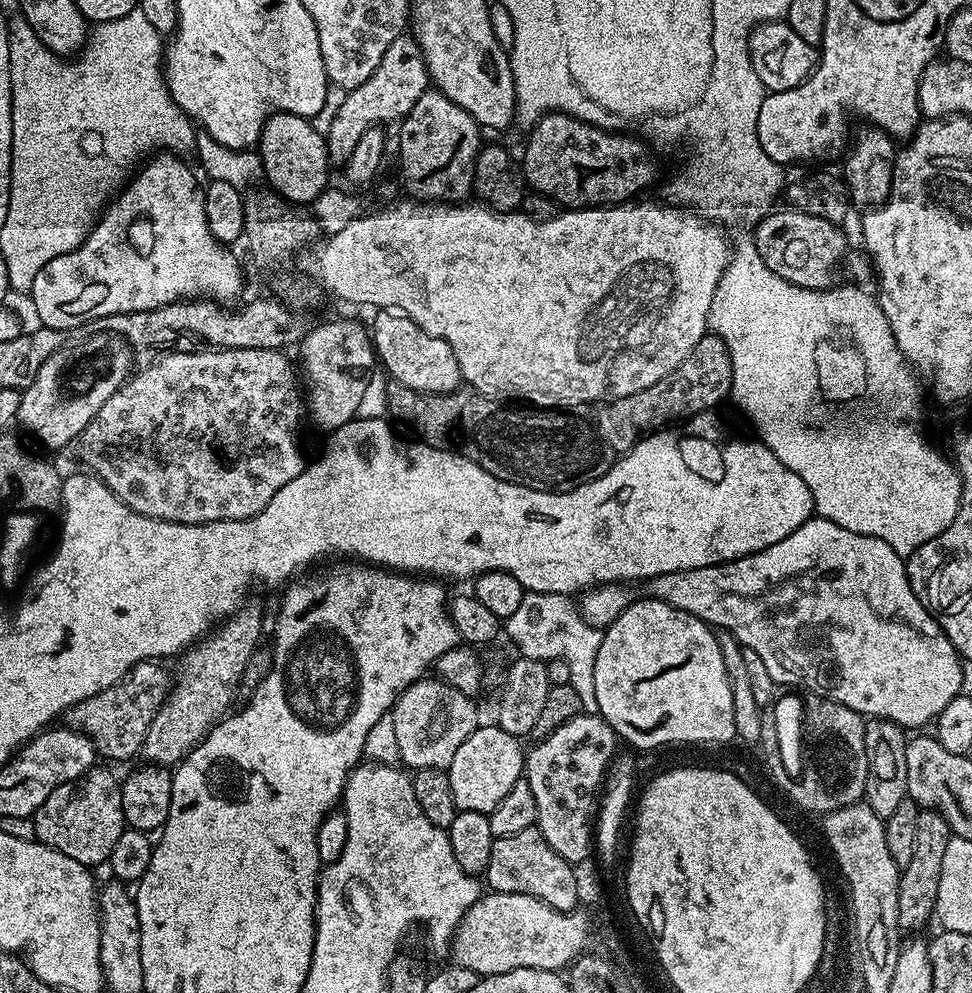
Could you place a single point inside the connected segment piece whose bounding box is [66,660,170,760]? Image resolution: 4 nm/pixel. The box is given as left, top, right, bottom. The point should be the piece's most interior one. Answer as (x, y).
(116, 719)

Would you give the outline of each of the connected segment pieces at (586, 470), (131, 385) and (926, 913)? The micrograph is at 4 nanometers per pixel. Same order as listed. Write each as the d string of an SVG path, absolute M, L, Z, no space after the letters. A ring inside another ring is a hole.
M395 382L389 385L387 415L393 421L401 420L402 423L409 424L417 432L413 433L423 443L438 450L459 452L461 456L470 458L470 462L482 466L482 470L511 484L521 484L543 492L569 492L597 480L602 474L606 474L606 470L610 470L614 463L613 453L600 439L595 427L591 423L583 424L571 411L535 406L507 408L504 405L507 403L483 396L468 386L461 386L455 392L419 392L410 386Z
M218 348L206 352L169 352L161 355L153 364L148 364L140 373L129 375L124 385L106 400L102 410L94 414L94 418L86 426L86 430L78 438L78 444L84 447L84 460L89 464L91 475L97 476L108 489L126 506L130 506L138 514L146 514L150 518L169 520L179 524L209 524L219 520L248 520L263 512L264 507L306 467L306 459L300 453L300 444L296 435L300 432L300 415L305 415L306 404L302 399L302 384L298 372L292 369L283 351L242 350L241 348Z
M925 808L918 814L914 855L903 868L898 886L898 922L901 929L920 928L928 919L933 919L938 898L938 878L942 874L942 857L946 854L946 842L952 835L952 828L940 812Z

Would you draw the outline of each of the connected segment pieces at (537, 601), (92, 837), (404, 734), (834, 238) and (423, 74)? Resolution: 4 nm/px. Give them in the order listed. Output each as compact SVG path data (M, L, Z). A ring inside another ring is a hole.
M525 592L517 612L504 622L504 632L514 642L520 656L544 663L552 659L565 660L570 671L569 684L578 694L581 711L585 715L599 715L600 707L594 687L594 665L603 631L590 626L581 618L580 611L571 597Z
M94 766L76 780L60 784L36 811L35 839L40 843L89 866L102 865L111 858L111 850L122 837L126 825L122 810L121 781L108 768Z
M421 678L402 692L392 706L398 754L409 769L442 768L454 762L454 750L478 727L473 697L454 690L439 678Z
M784 206L781 212L771 212L764 214L769 216L762 217L754 231L756 249L758 254L762 254L762 262L766 262L778 278L786 278L786 282L794 286L833 287L837 283L836 268L838 272L838 265L849 251L843 232L845 229L839 224L826 222L826 218L814 218L814 214L798 212L791 206Z
M401 34L390 42L390 50L382 54L382 62L378 62L378 70L362 82L362 86L349 88L345 94L345 101L334 116L334 122L326 135L328 158L333 165L343 166L350 158L354 146L358 146L358 138L366 134L366 130L373 126L387 125L387 120L399 122L405 114L422 98L424 92L429 91L430 81L426 62L422 58L422 50L411 34Z

